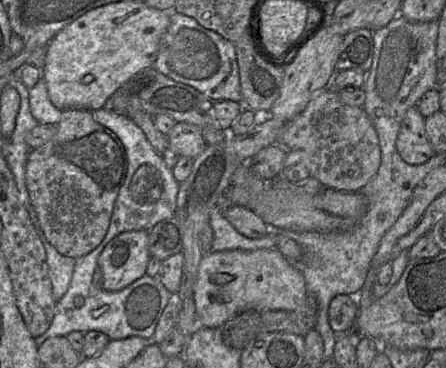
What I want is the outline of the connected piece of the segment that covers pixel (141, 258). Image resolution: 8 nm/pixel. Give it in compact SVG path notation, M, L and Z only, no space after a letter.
M126 231L114 237L98 257L102 288L109 292L123 290L146 274L150 254L148 231Z

